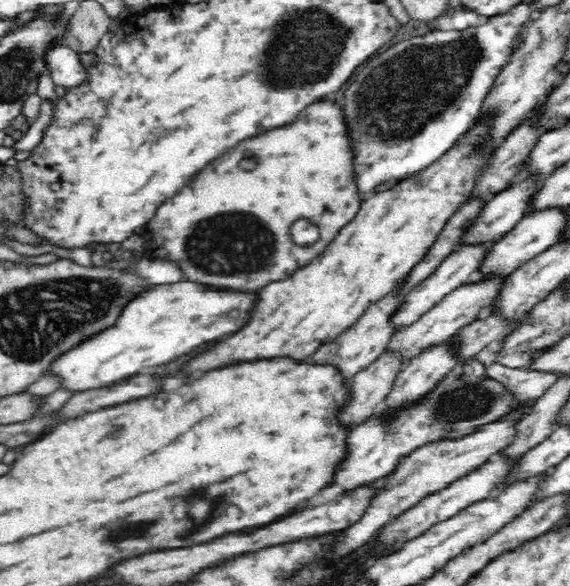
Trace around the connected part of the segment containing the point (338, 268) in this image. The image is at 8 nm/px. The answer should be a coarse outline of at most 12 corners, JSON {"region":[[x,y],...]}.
{"region":[[473,126],[385,191],[246,324],[182,364],[304,362],[424,256],[492,148]]}

